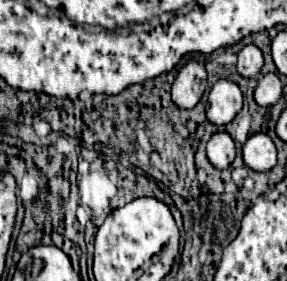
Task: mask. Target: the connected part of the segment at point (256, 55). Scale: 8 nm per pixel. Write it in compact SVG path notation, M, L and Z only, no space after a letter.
M247 44L237 52L237 72L245 78L255 78L263 66L263 54L255 44Z

